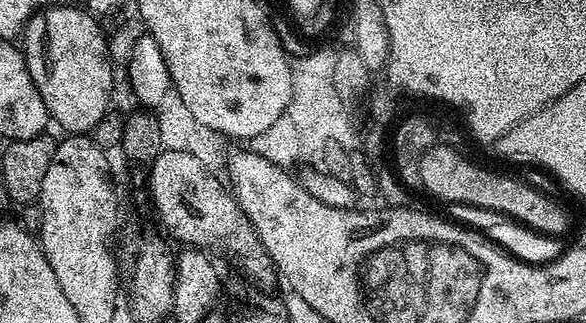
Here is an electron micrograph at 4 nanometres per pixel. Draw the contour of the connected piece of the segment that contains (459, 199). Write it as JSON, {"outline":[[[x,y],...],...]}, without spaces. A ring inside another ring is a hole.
{"outline":[[[434,145],[421,159],[420,186],[429,190],[435,198],[442,199],[446,205],[462,203],[468,207],[478,207],[512,219],[513,222],[521,223],[541,235],[564,236],[564,231],[569,227],[569,219],[552,194],[545,194],[532,187],[524,178],[512,179],[509,175],[488,171],[471,160],[472,158],[460,155],[449,147]]]}

